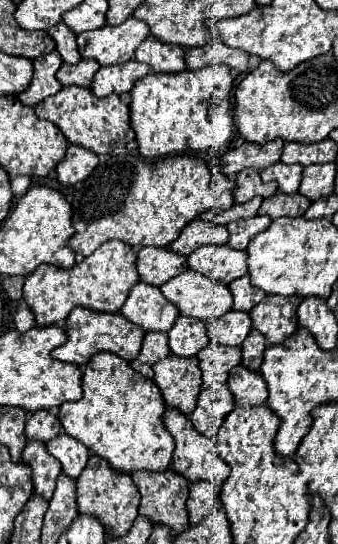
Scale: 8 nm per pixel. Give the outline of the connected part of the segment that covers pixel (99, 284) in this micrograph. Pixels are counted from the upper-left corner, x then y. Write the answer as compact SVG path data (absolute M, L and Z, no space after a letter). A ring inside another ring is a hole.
M107 241L93 255L85 257L71 269L57 269L51 265L37 267L23 285L23 299L35 315L39 327L55 325L57 321L67 319L73 307L87 307L101 313L117 313L131 287L139 281L139 273L135 269L137 253L127 247L123 241Z

